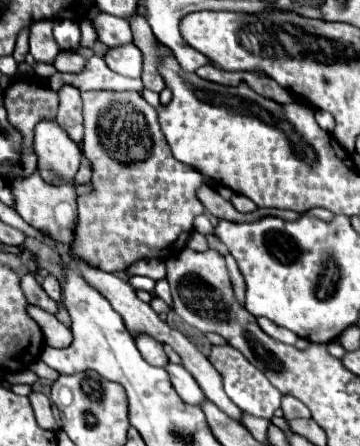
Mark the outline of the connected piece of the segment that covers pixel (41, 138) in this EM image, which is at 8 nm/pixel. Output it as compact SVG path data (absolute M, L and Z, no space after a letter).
M40 120L34 130L34 150L40 160L40 174L46 182L58 182L56 176L72 180L78 172L82 150L72 142L56 120Z

